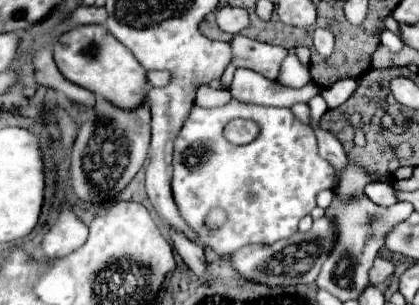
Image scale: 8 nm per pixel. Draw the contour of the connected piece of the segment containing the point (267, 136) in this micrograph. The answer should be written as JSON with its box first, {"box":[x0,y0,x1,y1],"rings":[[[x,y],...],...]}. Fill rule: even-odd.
{"box":[172,99,334,255],"rings":[[[230,99],[226,105],[216,107],[216,109],[206,109],[206,107],[200,107],[200,105],[196,105],[196,103],[192,105],[188,117],[186,117],[184,123],[182,123],[182,129],[178,131],[178,135],[176,135],[176,139],[174,139],[174,161],[172,161],[172,167],[174,167],[174,177],[172,177],[172,197],[174,197],[174,203],[178,205],[178,211],[180,211],[182,219],[184,219],[184,221],[194,229],[194,233],[198,235],[198,243],[204,245],[204,247],[210,247],[216,255],[230,255],[230,253],[234,253],[234,251],[238,251],[240,247],[250,245],[250,243],[268,243],[268,245],[270,245],[270,243],[276,243],[276,241],[280,241],[280,239],[286,239],[286,237],[294,235],[294,233],[298,231],[300,219],[306,217],[306,215],[316,207],[316,195],[318,195],[318,191],[322,191],[322,189],[332,189],[332,185],[334,185],[334,169],[330,169],[330,165],[318,155],[318,144],[314,133],[312,133],[312,129],[310,129],[308,125],[300,123],[300,121],[292,115],[290,109],[268,109],[268,107],[260,107],[260,105],[240,103],[240,101],[236,101],[236,99]],[[236,117],[256,119],[256,123],[258,123],[260,129],[262,129],[260,135],[258,135],[258,139],[254,139],[254,141],[248,143],[248,145],[234,145],[234,143],[230,143],[230,141],[224,137],[224,127],[226,127],[228,121],[232,121],[232,119],[236,119]],[[212,207],[222,207],[222,209],[226,209],[226,213],[228,213],[228,221],[226,221],[220,229],[216,229],[214,233],[210,233],[210,229],[206,229],[206,225],[202,225],[206,213],[208,213]]]}

